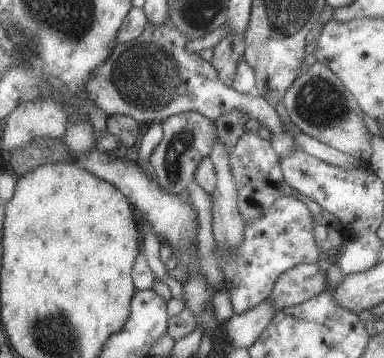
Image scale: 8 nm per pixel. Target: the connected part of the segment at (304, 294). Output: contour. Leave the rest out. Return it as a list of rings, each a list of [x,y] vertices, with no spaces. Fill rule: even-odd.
[[[301,263],[286,270],[275,283],[269,296],[276,312],[308,301],[325,291],[328,277],[322,263]]]

